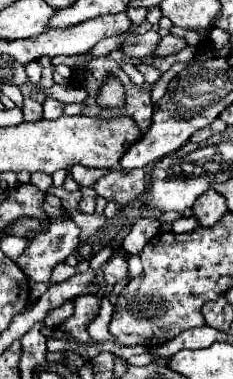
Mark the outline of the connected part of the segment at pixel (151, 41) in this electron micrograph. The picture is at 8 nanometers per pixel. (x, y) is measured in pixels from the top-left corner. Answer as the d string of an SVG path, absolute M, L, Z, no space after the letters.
M148 31L144 35L128 35L124 33L122 37L126 37L126 45L120 47L128 57L152 57L156 51L156 45L160 43L160 33L156 31Z

